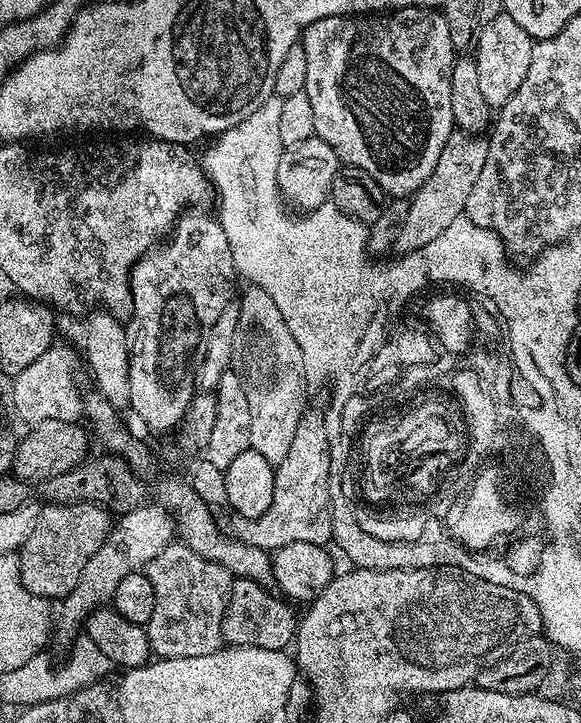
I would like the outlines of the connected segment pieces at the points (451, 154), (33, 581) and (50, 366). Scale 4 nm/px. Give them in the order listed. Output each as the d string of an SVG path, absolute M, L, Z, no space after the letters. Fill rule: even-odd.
M453 131L446 146L442 146L442 154L438 154L434 170L430 170L430 178L426 178L426 182L422 182L420 189L412 193L407 201L408 213L404 216L394 245L397 253L413 252L434 242L434 238L438 238L438 234L442 234L450 222L464 216L466 198L470 198L470 190L474 190L478 174L482 174L487 149L488 142L483 135Z
M50 504L39 509L33 529L18 553L19 577L22 588L47 602L59 602L74 590L82 566L94 550L102 546L112 529L109 513L97 504Z
M53 346L42 354L42 358L30 362L26 370L22 370L14 377L11 377L12 384L12 408L16 411L16 416L20 420L25 420L25 425L31 426L38 422L53 420L54 422L76 422L82 416L82 392L76 389L76 376L73 373L72 360L69 354L59 346Z

